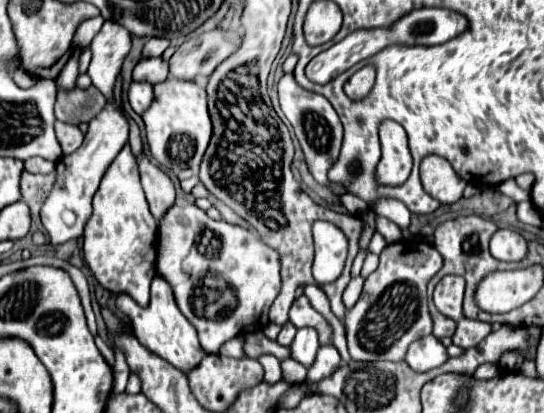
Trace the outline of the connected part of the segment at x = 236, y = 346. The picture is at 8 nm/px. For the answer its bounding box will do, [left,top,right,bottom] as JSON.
[220,335,246,359]

